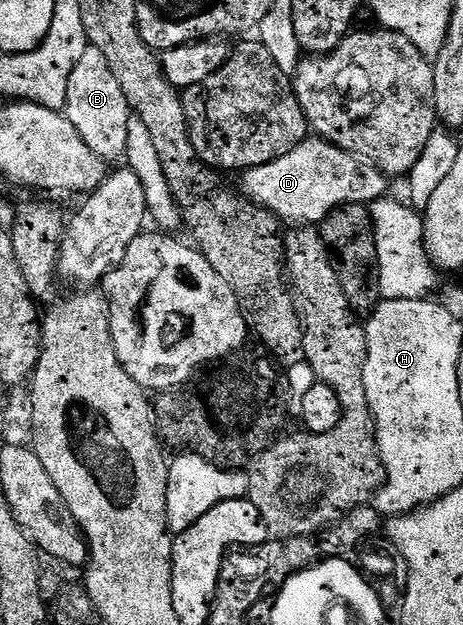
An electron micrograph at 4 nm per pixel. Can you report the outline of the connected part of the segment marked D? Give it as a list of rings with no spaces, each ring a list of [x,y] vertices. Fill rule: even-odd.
[[[319,137],[303,139],[298,149],[290,149],[286,157],[278,157],[266,165],[248,168],[243,172],[242,179],[244,179],[243,194],[259,207],[272,211],[277,219],[288,225],[319,225],[332,210],[347,203],[371,205],[389,194],[388,183],[390,183],[389,176],[383,175],[373,163],[361,159],[358,155],[352,155],[332,143],[327,143],[325,139]]]

